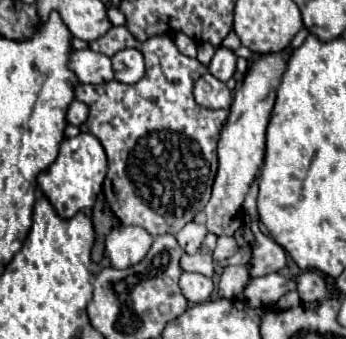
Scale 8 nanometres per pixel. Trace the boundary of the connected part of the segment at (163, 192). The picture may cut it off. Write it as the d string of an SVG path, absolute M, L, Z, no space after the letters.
M111 27L103 37L89 43L89 49L101 51L105 55L115 55L117 51L127 47L135 47L143 53L143 79L139 79L135 85L125 85L119 81L109 81L101 85L77 85L75 99L83 101L89 107L89 117L85 125L89 133L93 133L101 141L109 159L109 171L103 181L103 193L113 213L119 217L121 223L139 225L147 229L153 237L163 233L177 235L189 221L195 219L199 211L205 209L211 197L211 187L219 165L217 143L223 127L227 125L229 109L215 111L195 103L193 83L195 79L207 73L207 67L203 67L197 59L181 55L173 39L165 39L165 35L139 43L125 27Z

